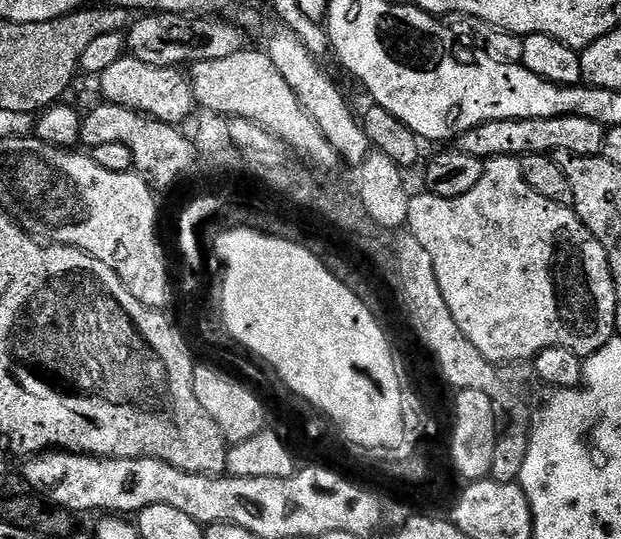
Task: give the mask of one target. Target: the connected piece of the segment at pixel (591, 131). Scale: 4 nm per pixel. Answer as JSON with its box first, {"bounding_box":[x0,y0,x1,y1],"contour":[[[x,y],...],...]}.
{"bounding_box":[455,117,603,159],"contour":[[[553,117],[550,121],[492,121],[461,134],[456,138],[455,145],[458,145],[457,149],[464,156],[476,159],[520,159],[530,155],[557,155],[560,149],[585,157],[592,148],[602,148],[603,129],[594,121],[571,117]]]}

